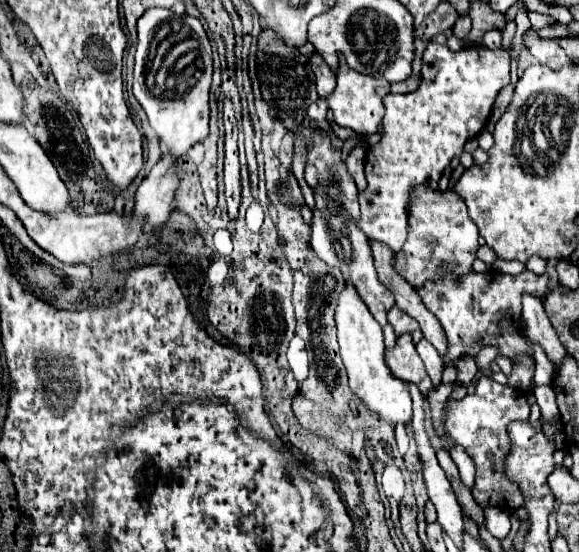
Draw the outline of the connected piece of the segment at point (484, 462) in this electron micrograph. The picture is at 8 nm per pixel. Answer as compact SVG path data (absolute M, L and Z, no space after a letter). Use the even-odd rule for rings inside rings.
M480 379L474 395L466 395L462 401L448 403L448 421L444 425L442 447L448 451L454 445L464 447L464 451L476 463L476 477L472 495L480 507L524 507L524 495L508 477L504 477L504 459L510 451L510 439L506 425L514 419L528 419L530 405L526 403L526 393L512 389L508 385L500 385L492 379ZM512 491L512 505L510 501Z

